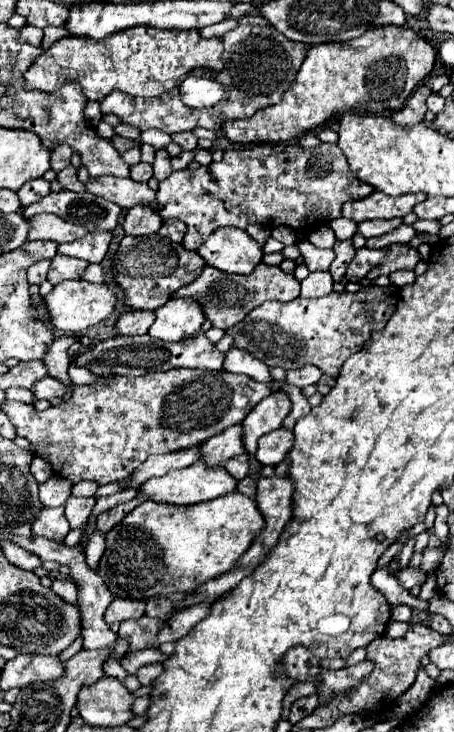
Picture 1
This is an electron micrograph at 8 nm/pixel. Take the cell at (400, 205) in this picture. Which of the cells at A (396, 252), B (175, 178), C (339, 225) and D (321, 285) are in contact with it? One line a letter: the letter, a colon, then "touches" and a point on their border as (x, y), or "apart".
A: apart
B: touches (353, 200)
C: touches (349, 219)
D: apart

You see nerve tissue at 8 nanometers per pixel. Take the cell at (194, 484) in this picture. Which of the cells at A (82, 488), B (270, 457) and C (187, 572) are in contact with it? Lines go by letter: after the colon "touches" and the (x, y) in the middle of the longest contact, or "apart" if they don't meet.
A: apart
B: apart
C: touches (185, 505)

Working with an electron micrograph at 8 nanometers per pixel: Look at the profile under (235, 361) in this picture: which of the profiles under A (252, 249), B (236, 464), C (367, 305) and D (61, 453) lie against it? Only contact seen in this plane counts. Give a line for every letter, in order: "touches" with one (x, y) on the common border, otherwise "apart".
A: apart
B: apart
C: touches (252, 356)
D: touches (247, 375)

